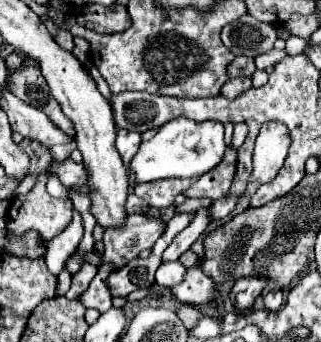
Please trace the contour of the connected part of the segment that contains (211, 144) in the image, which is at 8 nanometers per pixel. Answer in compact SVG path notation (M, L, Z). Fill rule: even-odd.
M175 118L159 128L159 132L141 142L129 168L137 182L153 182L163 178L191 178L215 168L225 154L223 124L221 122L193 122L189 118Z

